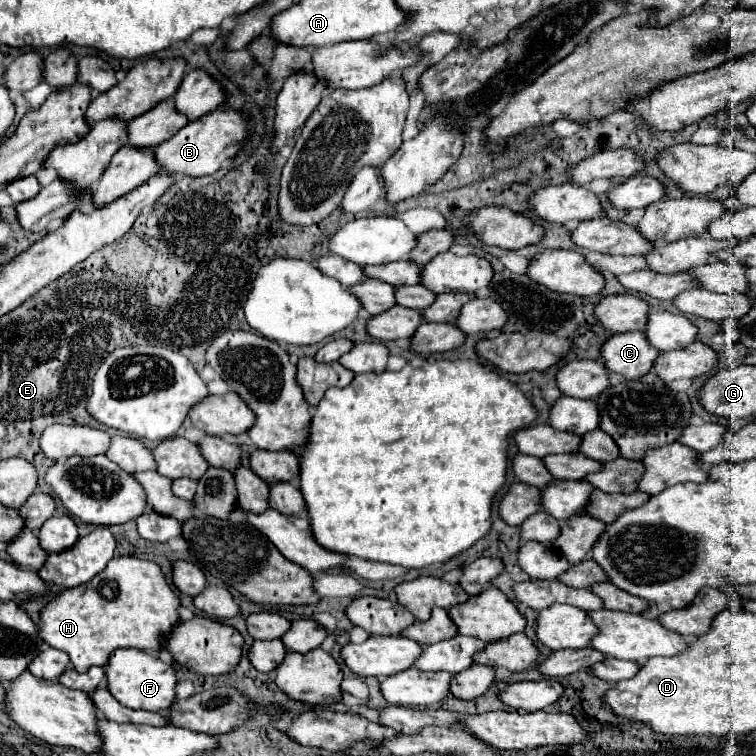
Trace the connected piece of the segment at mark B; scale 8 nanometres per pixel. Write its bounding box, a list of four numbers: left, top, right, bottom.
[153,109,249,177]

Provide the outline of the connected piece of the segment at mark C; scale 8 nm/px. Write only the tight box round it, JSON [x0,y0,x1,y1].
[601,331,659,379]

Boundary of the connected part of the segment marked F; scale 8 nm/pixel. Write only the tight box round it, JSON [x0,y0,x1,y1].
[107,649,177,713]

